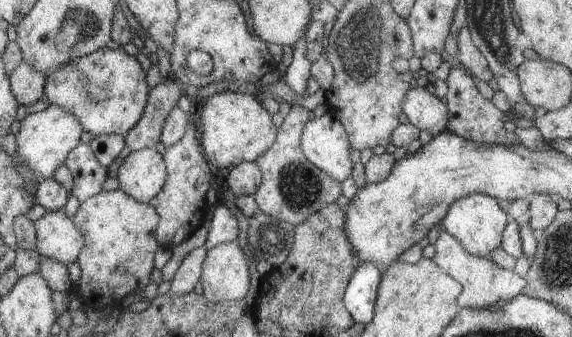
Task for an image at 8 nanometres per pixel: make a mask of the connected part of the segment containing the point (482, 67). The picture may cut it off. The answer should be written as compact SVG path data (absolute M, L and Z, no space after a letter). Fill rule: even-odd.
M463 26L456 37L458 46L458 56L454 63L462 66L472 77L477 77L482 81L489 81L493 78L488 62L482 52L473 44L470 30Z

